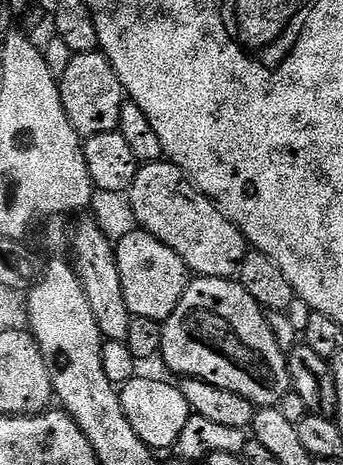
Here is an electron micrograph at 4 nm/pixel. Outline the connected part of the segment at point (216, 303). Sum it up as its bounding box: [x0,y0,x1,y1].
[160,276,292,406]

